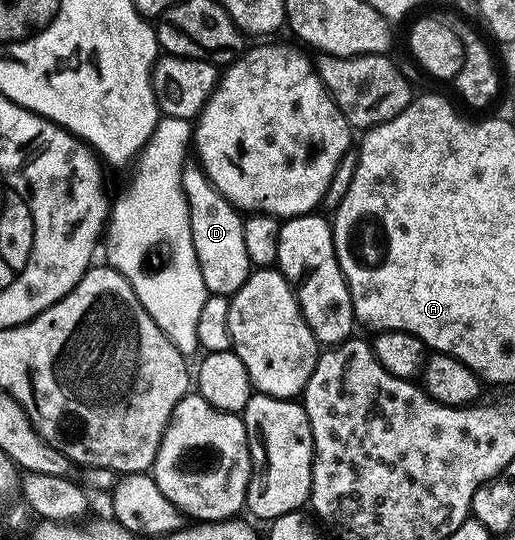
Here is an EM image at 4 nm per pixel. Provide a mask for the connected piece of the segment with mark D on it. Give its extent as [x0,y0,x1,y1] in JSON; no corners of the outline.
[181,164,253,299]

